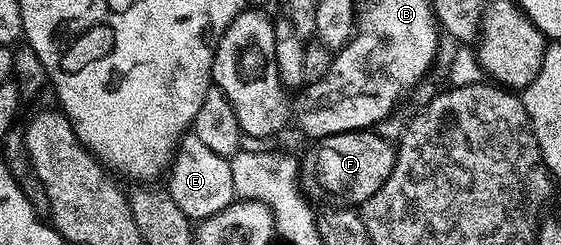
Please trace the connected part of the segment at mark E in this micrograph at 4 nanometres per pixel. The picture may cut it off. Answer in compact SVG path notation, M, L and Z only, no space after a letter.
M194 134L184 135L169 165L171 181L165 186L166 191L173 202L192 221L204 220L206 216L212 216L225 210L225 206L229 206L236 199L230 164L228 157L213 154L213 150L209 150L209 146L201 142L201 138L197 138Z

